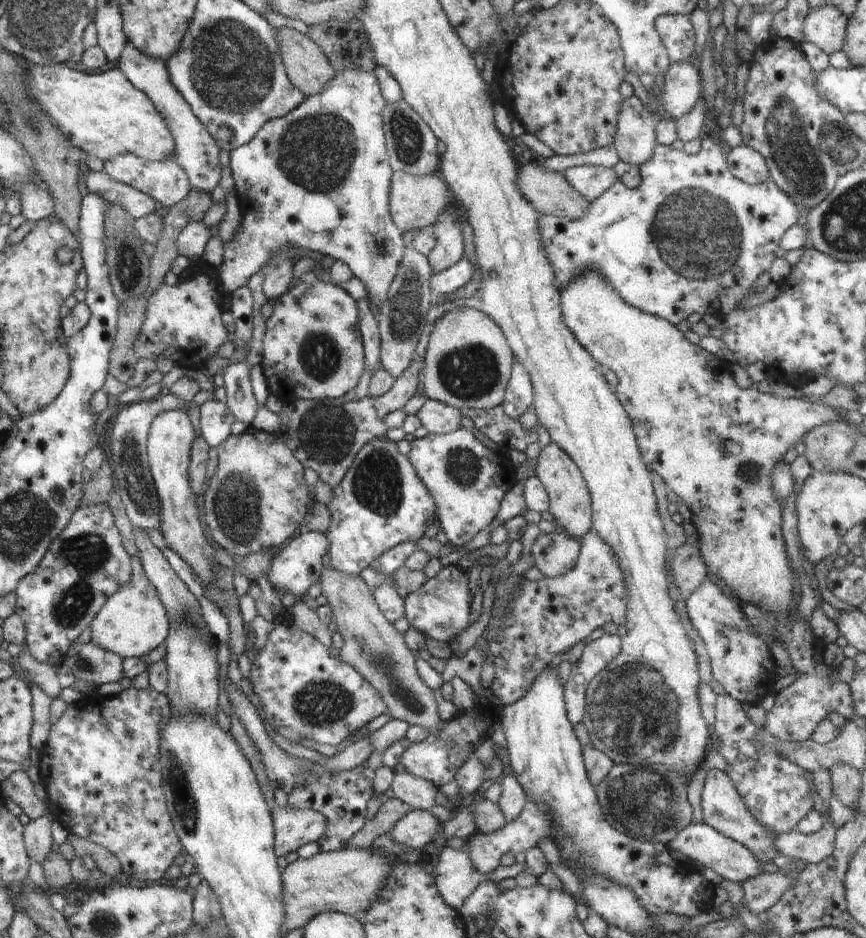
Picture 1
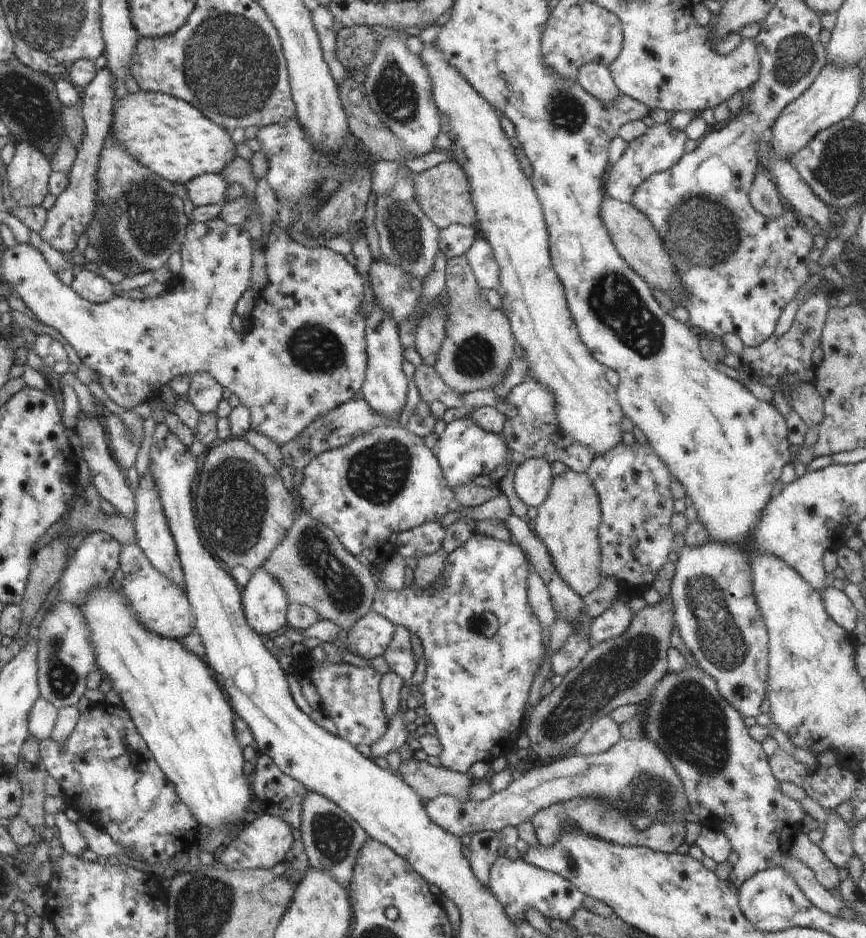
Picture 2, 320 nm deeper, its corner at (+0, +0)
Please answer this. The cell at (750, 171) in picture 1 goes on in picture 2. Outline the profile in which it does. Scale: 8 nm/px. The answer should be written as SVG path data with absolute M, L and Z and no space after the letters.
M758 170L755 173L748 196L754 209L758 210L762 216L766 218L782 216L786 203L779 194L775 182L764 170Z

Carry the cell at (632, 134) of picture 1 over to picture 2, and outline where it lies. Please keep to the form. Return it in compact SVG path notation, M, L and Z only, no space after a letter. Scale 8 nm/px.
M584 64L584 68L578 70L576 83L580 84L590 96L594 96L596 100L600 100L606 106L614 104L614 100L620 96L620 90L614 84L607 66Z

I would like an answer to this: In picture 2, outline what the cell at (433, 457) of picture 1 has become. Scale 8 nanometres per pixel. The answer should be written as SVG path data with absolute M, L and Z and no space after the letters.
M464 416L446 424L446 430L440 435L433 451L448 486L454 488L460 484L472 484L476 476L488 476L500 466L507 464L508 450L500 434L486 432L472 422L471 418Z

